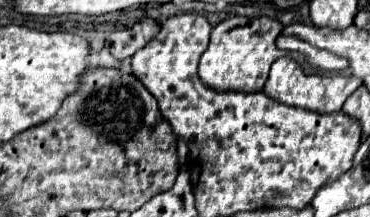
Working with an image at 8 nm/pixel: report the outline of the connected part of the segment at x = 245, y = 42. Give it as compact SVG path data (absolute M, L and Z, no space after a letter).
M231 16L223 22L219 22L213 32L207 50L201 56L199 62L199 76L203 84L207 84L213 90L241 90L241 92L259 92L265 86L265 80L269 76L271 64L281 56L295 56L293 52L279 50L275 46L277 36L283 32L283 24L259 16L259 18L247 18L247 16Z

